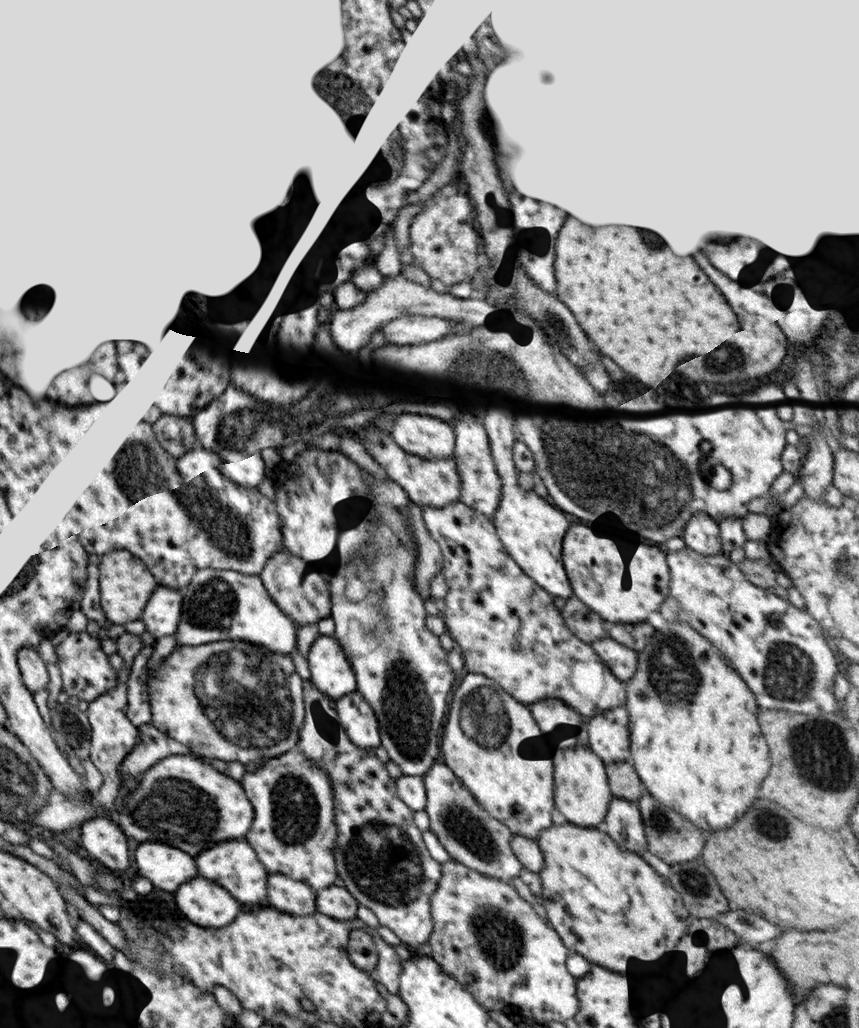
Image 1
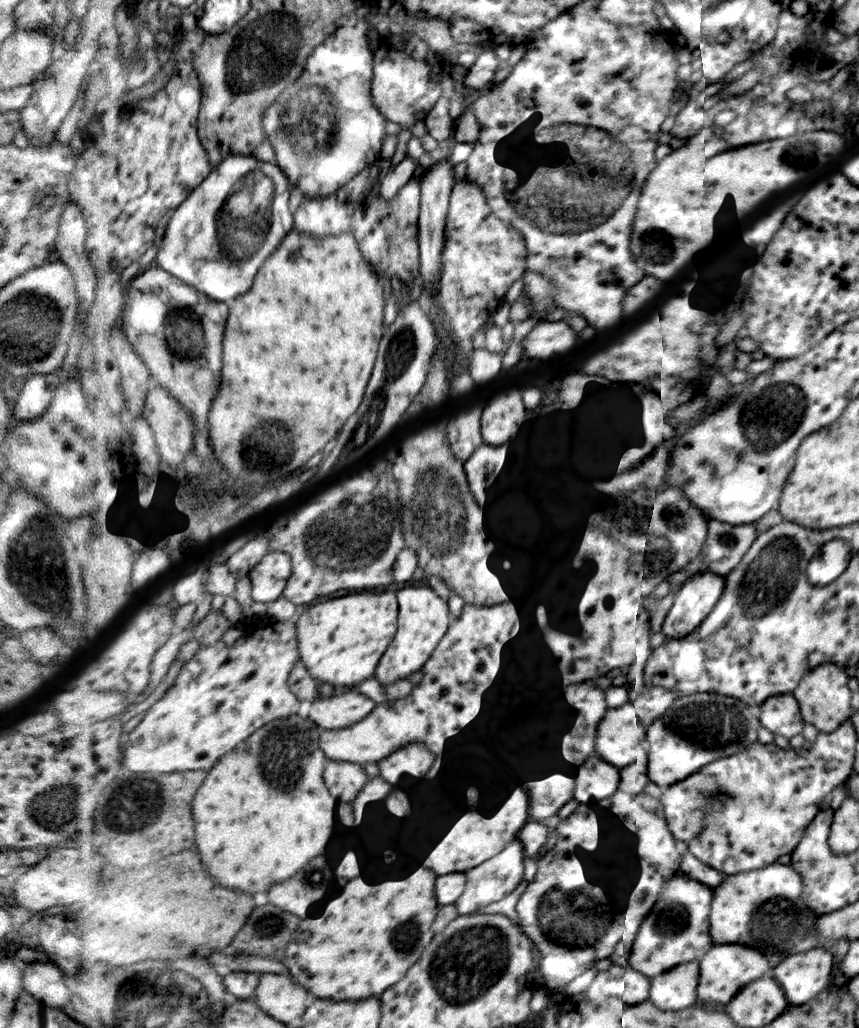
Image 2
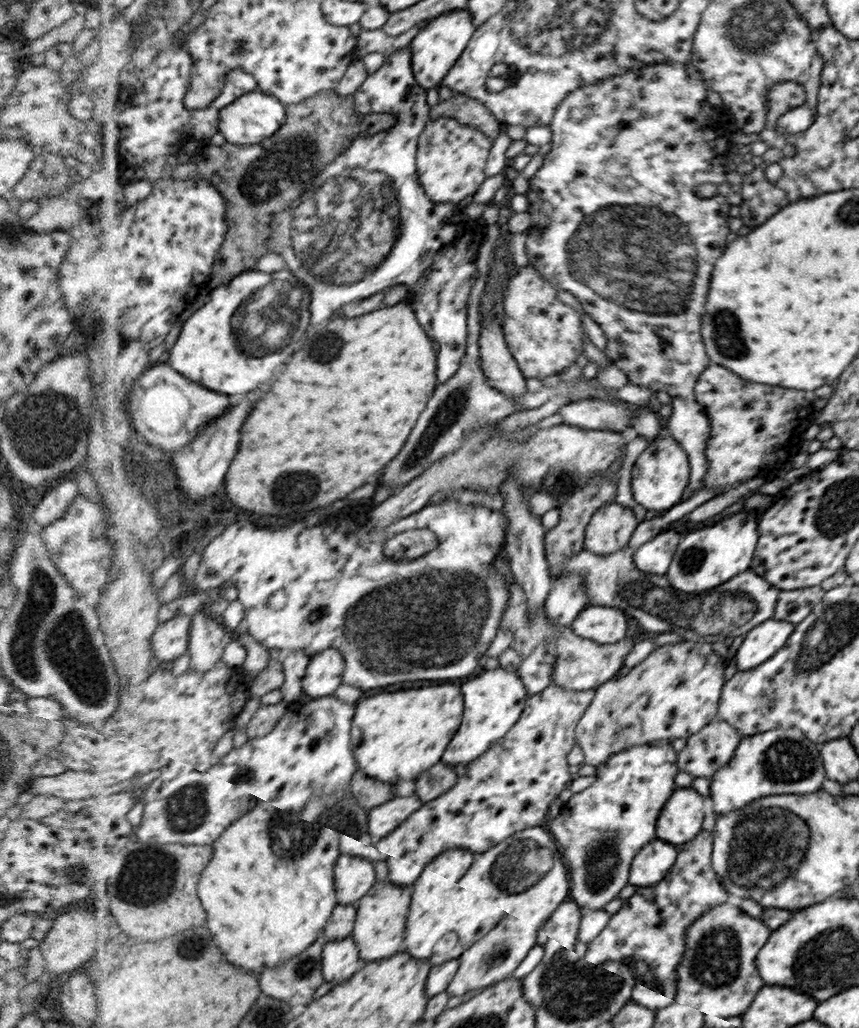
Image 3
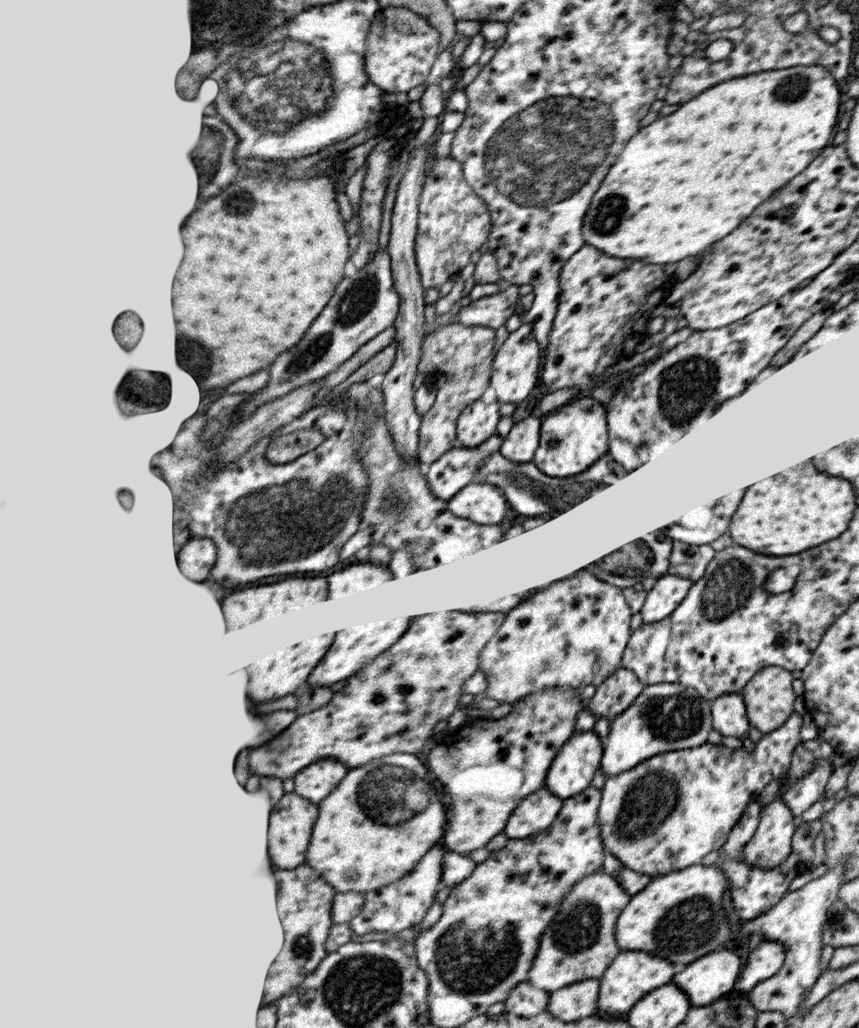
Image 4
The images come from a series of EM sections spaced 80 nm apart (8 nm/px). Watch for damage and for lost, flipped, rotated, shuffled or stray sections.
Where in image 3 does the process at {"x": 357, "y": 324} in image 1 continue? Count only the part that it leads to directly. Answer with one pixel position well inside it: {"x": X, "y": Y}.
{"x": 465, "y": 401}

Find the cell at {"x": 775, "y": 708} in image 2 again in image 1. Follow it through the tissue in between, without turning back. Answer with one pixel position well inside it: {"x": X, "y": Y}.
{"x": 163, "y": 612}

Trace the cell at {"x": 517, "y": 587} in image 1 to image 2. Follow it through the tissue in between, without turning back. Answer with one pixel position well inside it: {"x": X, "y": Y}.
{"x": 450, "y": 706}

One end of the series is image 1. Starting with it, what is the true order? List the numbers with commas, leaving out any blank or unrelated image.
1, 3, 4, 2

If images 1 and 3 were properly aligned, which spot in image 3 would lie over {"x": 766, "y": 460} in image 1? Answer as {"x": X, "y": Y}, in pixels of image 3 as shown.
{"x": 259, "y": 611}

